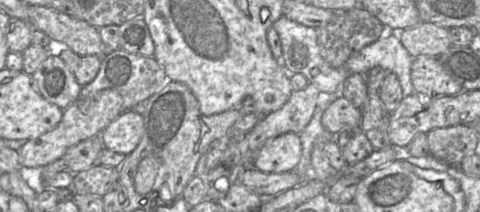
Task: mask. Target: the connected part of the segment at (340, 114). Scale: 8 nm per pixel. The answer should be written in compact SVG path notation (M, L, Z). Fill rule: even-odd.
M344 97L334 100L323 113L323 127L333 134L360 126L362 110Z

